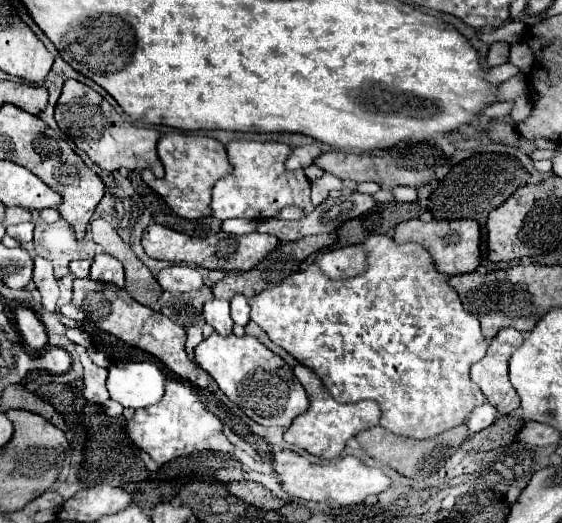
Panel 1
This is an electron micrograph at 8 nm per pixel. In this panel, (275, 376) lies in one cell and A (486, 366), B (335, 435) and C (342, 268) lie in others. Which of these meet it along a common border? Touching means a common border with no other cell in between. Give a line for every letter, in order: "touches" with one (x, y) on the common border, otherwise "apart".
A: apart
B: touches (306, 394)
C: apart

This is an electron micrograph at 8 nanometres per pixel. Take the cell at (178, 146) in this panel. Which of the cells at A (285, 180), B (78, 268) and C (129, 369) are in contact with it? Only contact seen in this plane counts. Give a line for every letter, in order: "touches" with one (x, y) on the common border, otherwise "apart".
A: touches (221, 178)
B: apart
C: apart

